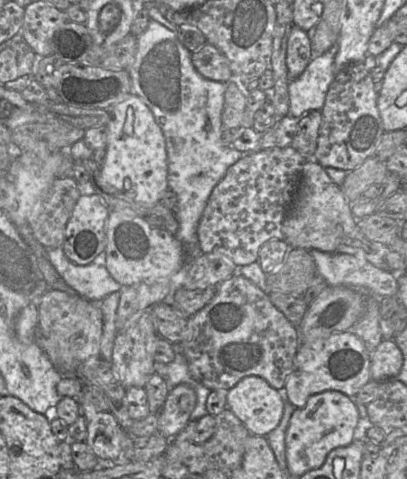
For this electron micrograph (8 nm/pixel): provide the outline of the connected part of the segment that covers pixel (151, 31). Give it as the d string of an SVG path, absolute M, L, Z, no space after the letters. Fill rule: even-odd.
M150 19L147 29L137 38L136 52L128 71L132 93L137 95L151 110L161 128L167 151L168 187L177 198L175 217L179 228L175 238L185 247L187 265L194 256L200 254L198 225L214 187L222 180L230 166L244 154L229 147L223 141L222 112L227 83L204 78L194 67L191 52L178 40L176 34Z

